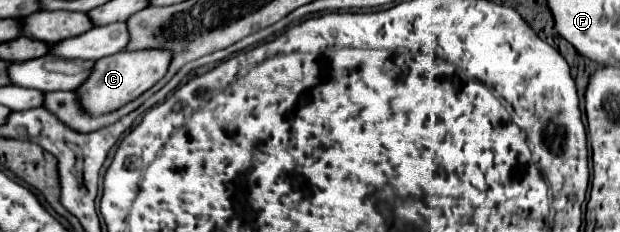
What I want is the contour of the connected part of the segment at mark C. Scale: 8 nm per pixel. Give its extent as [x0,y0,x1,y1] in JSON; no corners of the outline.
[77,50,171,116]

